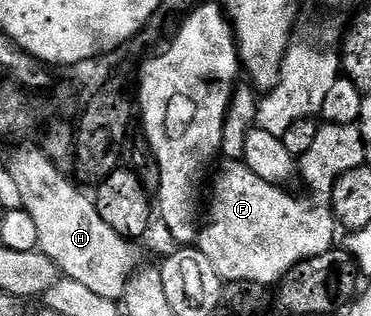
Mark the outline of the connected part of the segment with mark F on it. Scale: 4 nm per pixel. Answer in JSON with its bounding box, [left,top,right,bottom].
[197,163,337,287]

